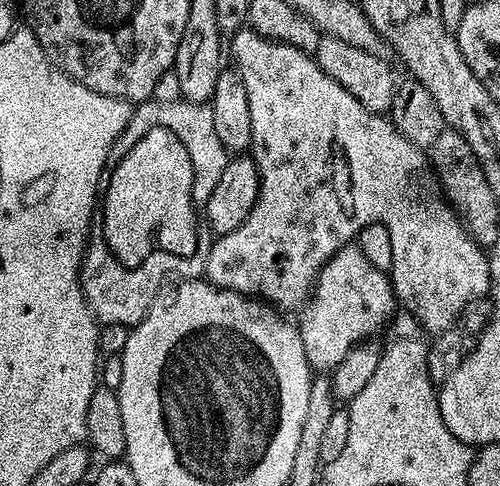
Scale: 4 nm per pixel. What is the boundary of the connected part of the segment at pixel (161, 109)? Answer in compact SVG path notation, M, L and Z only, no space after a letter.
M145 101L135 108L126 125L126 129L116 138L116 141L132 143L136 137L142 137L154 123L162 123L174 129L174 137L182 143L186 141L186 157L190 165L190 173L198 184L198 193L194 197L194 206L203 208L210 193L214 193L214 185L218 185L218 177L222 177L222 169L226 169L230 158L229 152L224 150L222 141L218 141L218 133L214 129L214 113L207 103L158 103Z

